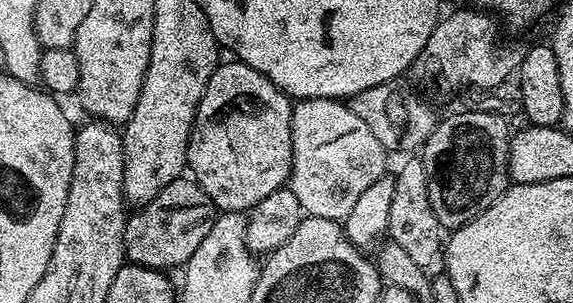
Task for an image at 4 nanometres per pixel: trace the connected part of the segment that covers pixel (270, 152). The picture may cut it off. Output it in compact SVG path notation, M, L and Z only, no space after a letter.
M229 60L229 63L218 65L213 71L211 80L203 92L201 102L197 106L197 115L193 121L193 130L189 134L189 156L187 159L187 170L192 179L201 186L204 193L213 201L213 205L221 212L249 212L253 206L259 204L261 200L270 196L271 193L284 187L289 180L289 174L293 170L293 145L291 144L291 116L293 115L293 106L290 99L278 86L270 80L264 78L255 68L251 68L245 62Z

